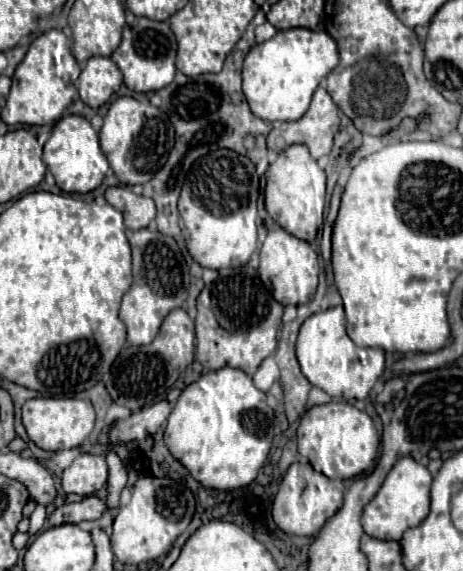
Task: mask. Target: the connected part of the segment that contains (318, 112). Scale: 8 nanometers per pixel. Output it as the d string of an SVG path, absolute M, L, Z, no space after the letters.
M319 86L313 94L309 110L295 122L281 122L275 132L269 136L269 148L279 140L279 148L287 148L291 144L303 144L309 148L311 156L317 160L331 152L333 136L339 130L339 112L329 92Z

